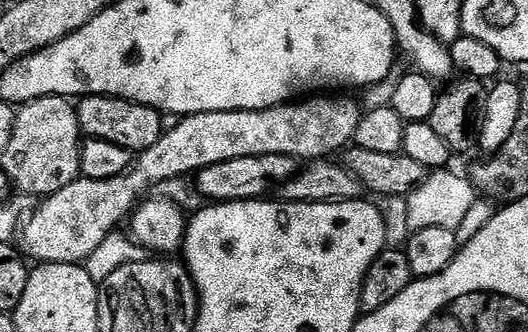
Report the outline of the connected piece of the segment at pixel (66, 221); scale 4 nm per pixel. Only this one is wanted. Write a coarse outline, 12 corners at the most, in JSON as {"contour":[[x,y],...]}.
{"contour":[[315,94],[174,121],[115,178],[40,199],[17,244],[85,262],[166,179],[253,154],[322,160],[364,109]]}

